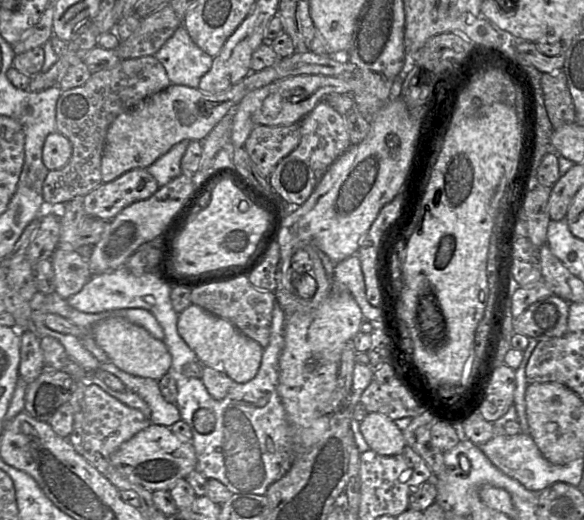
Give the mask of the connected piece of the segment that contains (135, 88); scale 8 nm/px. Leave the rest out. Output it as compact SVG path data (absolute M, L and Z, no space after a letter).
M155 56L121 60L112 68L97 71L82 86L62 91L56 105L56 129L72 144L69 162L61 169L49 170L43 183L43 198L46 207L60 207L75 197L84 197L100 186L101 159L109 126L117 116L136 107L144 99L158 93L171 84L166 70Z

